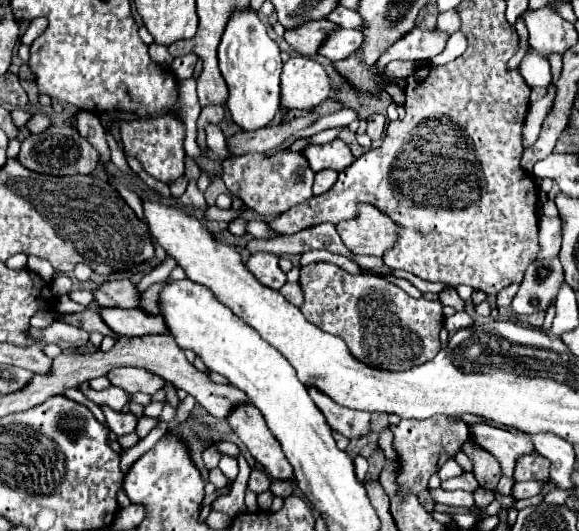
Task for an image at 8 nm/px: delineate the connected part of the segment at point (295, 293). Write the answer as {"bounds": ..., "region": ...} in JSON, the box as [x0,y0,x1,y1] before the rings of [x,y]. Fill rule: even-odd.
{"bounds":[279,282,303,308],"region":[[[287,282],[281,290],[279,290],[293,306],[297,306],[297,308],[301,308],[301,304],[303,304],[303,290],[301,290],[301,286],[299,284],[293,284],[293,282]]]}

